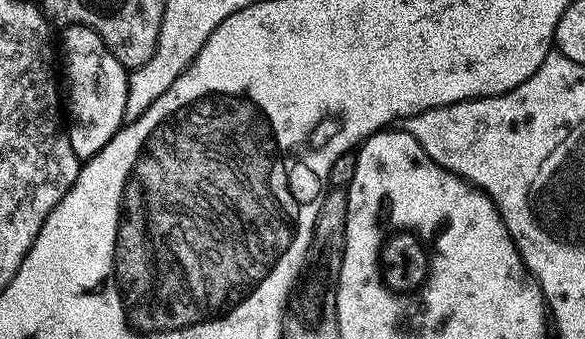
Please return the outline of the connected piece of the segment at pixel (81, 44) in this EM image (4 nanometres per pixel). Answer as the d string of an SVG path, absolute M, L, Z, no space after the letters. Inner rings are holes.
M89 26L63 27L62 78L68 81L66 90L66 129L70 148L76 157L87 160L95 156L125 125L126 92L129 71L106 48L102 36Z

